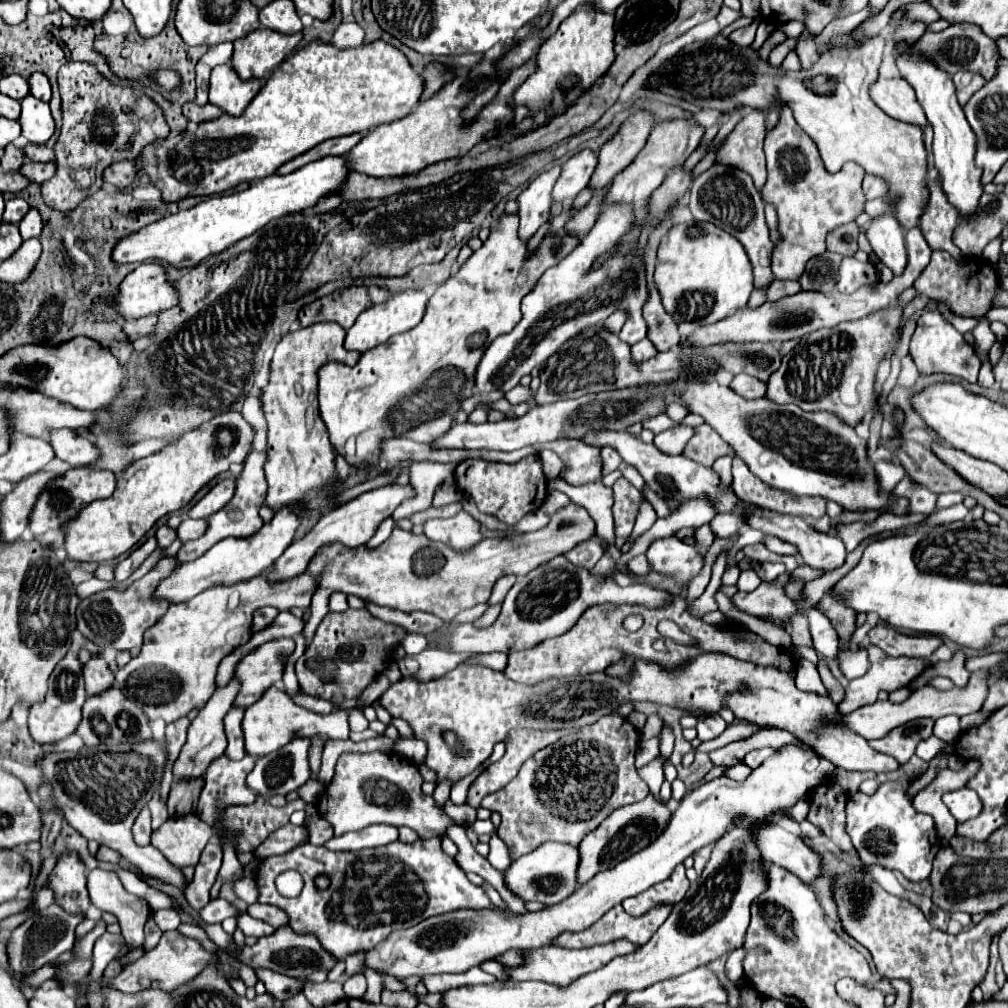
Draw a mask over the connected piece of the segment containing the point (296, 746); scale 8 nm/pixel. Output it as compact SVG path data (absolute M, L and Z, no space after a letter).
M294 738L280 750L260 756L246 778L248 786L262 796L284 796L290 790L298 790L310 778L308 750L310 738Z

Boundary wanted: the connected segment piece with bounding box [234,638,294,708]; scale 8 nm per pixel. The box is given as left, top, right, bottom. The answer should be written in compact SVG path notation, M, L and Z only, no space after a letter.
M278 638L258 646L254 652L246 654L234 672L234 678L240 682L238 696L234 706L248 708L260 694L283 677L283 666L280 656L294 652L292 638Z

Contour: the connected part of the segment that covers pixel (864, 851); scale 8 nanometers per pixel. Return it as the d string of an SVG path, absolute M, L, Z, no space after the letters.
M906 778L884 782L872 796L862 792L852 794L846 802L846 832L864 864L880 864L902 872L908 880L920 882L930 876L932 858L936 854L936 844L940 848L940 840L936 840L932 816L912 808L912 800L906 796L910 782L912 780Z

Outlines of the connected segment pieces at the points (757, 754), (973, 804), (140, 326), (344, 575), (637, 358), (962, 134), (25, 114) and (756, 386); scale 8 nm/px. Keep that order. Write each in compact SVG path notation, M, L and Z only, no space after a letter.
M764 748L764 750L754 750L754 752L750 752L750 754L746 754L746 758L744 758L744 762L750 766L750 768L756 768L756 766L760 766L760 762L764 760L764 758L768 758L768 756L772 756L776 750L772 750L772 748Z
M956 790L942 796L942 802L948 806L952 816L958 822L976 818L982 812L982 800L974 790Z
M152 316L152 318L140 318L136 322L126 322L124 324L124 334L126 334L126 338L130 342L134 342L136 338L142 338L142 336L150 334L154 330L154 326L156 326L156 316Z
M570 504L562 510L558 510L556 514L552 514L550 524L542 530L536 530L536 532L530 532L530 534L524 534L524 536L514 536L514 538L482 540L476 546L472 546L470 550L462 550L462 552L458 552L458 550L454 550L454 548L450 548L442 542L432 542L426 536L414 536L414 534L404 532L400 528L394 528L390 538L386 542L382 542L380 546L376 546L376 548L368 548L366 544L356 546L356 548L348 548L340 542L326 544L314 554L308 568L304 570L304 574L310 574L316 580L316 590L314 590L312 604L310 604L310 620L304 626L306 644L314 636L314 630L320 624L320 620L328 614L328 596L334 590L340 590L344 594L356 594L358 598L366 598L366 600L372 600L380 606L396 608L396 610L402 610L402 612L414 612L414 610L430 612L430 614L438 616L440 620L450 622L460 610L466 610L466 608L472 608L480 602L486 602L492 594L492 588L494 588L496 580L502 578L504 574L511 574L516 577L525 576L528 572L534 570L536 566L548 562L550 558L564 554L566 550L570 550L578 542L588 540L592 534L594 534L594 520L588 516L588 512L582 506Z
M644 338L640 344L634 344L634 346L632 346L632 360L634 360L636 364L646 362L646 360L650 360L652 356L656 356L656 348L654 348L654 344L652 344L648 338Z
M896 54L896 66L900 74L916 90L916 98L920 106L924 108L928 124L934 130L932 154L934 154L934 166L938 170L942 190L948 202L958 210L958 216L966 220L974 216L978 210L978 202L982 196L982 182L980 182L982 170L974 162L978 140L976 140L976 134L970 130L970 124L966 122L964 112L956 100L952 78L950 74L932 66L932 62L924 62L918 54Z
M28 94L26 98L20 100L20 106L22 106L22 114L18 120L22 124L22 136L28 142L44 144L54 134L54 120L48 104Z
M738 374L734 376L734 380L730 382L732 390L736 390L736 394L740 394L742 398L746 400L756 400L756 398L764 398L766 394L766 388L768 384L758 380L758 378L752 378L748 374Z

